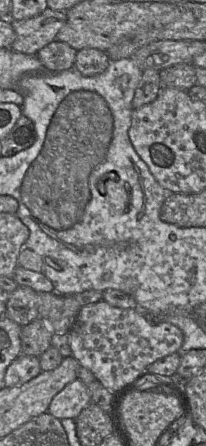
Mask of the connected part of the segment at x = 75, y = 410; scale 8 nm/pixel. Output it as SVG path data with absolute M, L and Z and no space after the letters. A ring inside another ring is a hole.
M77 378L53 397L47 413L59 420L75 420L91 402L87 386Z

